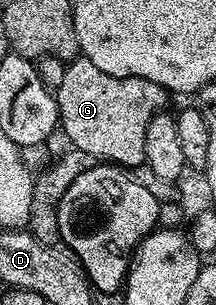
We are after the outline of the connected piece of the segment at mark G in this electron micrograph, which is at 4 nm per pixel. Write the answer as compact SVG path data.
M82 55L75 58L73 61L66 62L63 74L59 77L59 86L54 86L53 92L55 94L55 102L59 108L59 129L64 133L69 140L72 141L74 148L80 153L85 155L93 155L96 162L110 163L120 167L131 167L127 165L140 165L144 164L145 157L145 131L149 126L149 121L153 119L156 113L164 108L163 105L169 98L168 90L162 89L157 83L153 83L149 79L141 79L140 77L114 77L113 75L105 75L105 71L101 71L101 67L93 67L93 63L89 63L89 59Z

